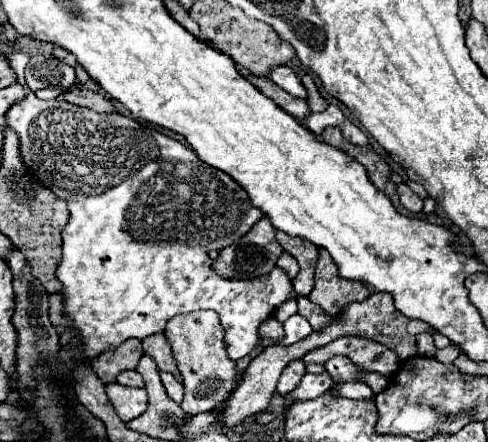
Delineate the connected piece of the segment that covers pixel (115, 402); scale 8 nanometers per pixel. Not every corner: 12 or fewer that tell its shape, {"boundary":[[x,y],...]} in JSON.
{"boundary":[[114,382],[108,398],[124,422],[138,418],[148,406],[144,388]]}

